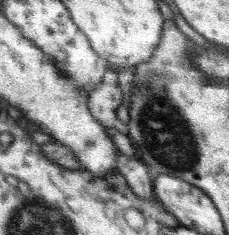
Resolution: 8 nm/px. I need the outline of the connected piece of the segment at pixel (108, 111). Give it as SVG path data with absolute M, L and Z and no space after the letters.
M101 83L92 89L88 100L88 107L96 119L106 127L112 127L128 135L127 124L117 118L117 108L121 105L121 89L118 85Z

